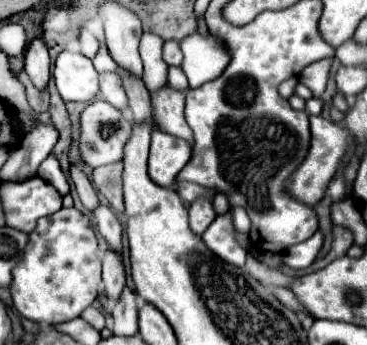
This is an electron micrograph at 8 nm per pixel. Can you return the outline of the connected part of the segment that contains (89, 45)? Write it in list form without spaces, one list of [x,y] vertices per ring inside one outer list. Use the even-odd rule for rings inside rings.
[[[81,27],[81,35],[79,35],[79,41],[81,43],[81,49],[86,57],[91,57],[97,53],[97,39],[90,37],[85,27]]]

